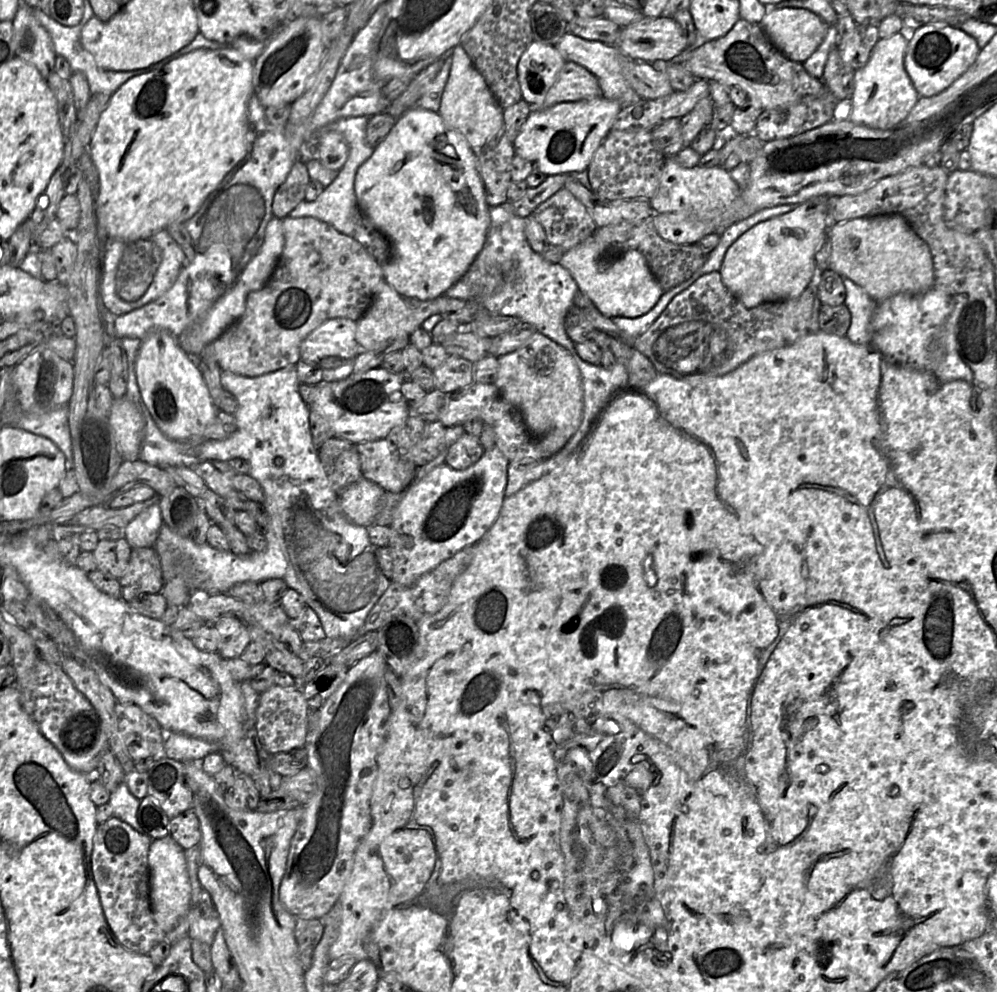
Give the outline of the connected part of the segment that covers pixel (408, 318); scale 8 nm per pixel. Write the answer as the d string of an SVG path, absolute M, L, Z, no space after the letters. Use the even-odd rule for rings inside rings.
M382 280L377 287L371 305L357 320L356 340L361 351L379 348L383 343L390 340L407 338L427 318L436 314L451 313L449 312L449 298L445 296L445 293L435 299L421 301L418 308L409 308L404 297L392 288L386 280Z

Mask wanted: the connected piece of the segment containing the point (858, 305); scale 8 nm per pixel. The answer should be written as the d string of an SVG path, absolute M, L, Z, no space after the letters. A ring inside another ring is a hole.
M842 277L846 296L844 305L851 315L851 322L845 336L854 344L869 345L871 320L877 302L866 291L847 277Z

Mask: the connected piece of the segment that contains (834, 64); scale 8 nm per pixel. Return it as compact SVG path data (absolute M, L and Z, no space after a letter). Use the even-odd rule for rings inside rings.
M836 44L829 53L821 78L825 89L839 102L848 102L854 89L854 76L855 70L842 61Z

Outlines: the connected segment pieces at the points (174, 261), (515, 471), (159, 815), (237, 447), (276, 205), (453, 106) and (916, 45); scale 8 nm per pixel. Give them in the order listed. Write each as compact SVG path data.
M162 229L150 238L161 250L161 264L153 282L146 293L134 300L137 309L161 297L175 283L181 269L183 254L179 245L168 234L167 229Z
M566 445L557 454L547 459L527 463L510 462L507 472L505 497L508 498L516 494L528 484L544 476L555 468L568 454L569 446Z
M150 795L140 800L137 820L144 834L151 839L160 839L170 834L170 818Z
M296 364L258 376L242 376L229 371L221 372L224 389L237 399L238 407L233 414L237 428L225 439L177 441L197 460L229 461L242 457L250 462L250 475L263 488L264 507L268 525L264 531L267 546L263 551L237 555L232 550L221 551L210 544L198 544L192 537L182 537L175 530L163 525L154 544L162 566L164 586L161 593L169 605L181 607L202 594L226 593L234 584L280 578L288 587L298 591L319 617L325 634L330 638L348 638L365 623L371 609L388 586L376 556L376 547L370 542L366 527L351 522L343 513L338 492L332 487L319 450L313 443L310 427L310 410L301 397L298 387Z
M296 161L285 181L275 192L272 211L274 217L283 219L305 199L305 192L311 177L306 163Z
M463 47L452 50L450 76L445 86L439 114L445 123L464 136L473 149L478 149L493 138L503 125L504 108L476 69Z
M948 23L923 24L909 35L904 67L920 96L934 96L948 88L975 61L981 48L976 39Z

